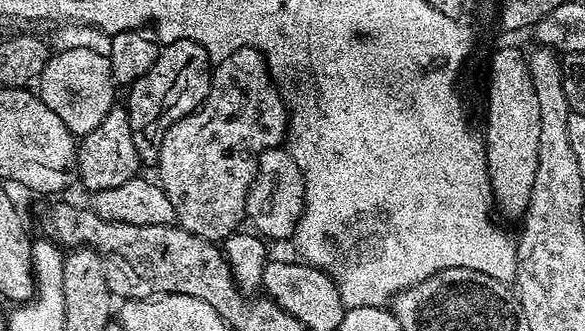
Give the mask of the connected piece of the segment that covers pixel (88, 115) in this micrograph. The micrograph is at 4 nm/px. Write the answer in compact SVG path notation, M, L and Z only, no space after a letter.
M89 49L58 52L48 60L37 81L39 99L45 101L45 105L57 113L57 117L61 117L61 121L76 137L93 133L105 121L106 115L116 106L115 91L117 84L111 76L110 58Z

